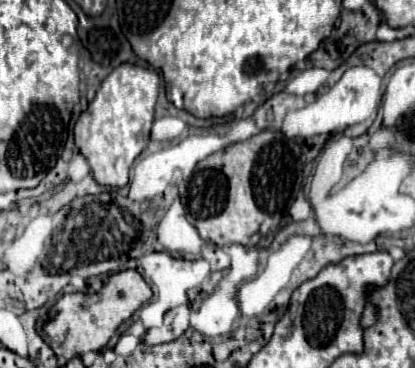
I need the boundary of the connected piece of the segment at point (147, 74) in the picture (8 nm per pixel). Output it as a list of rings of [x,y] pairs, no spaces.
[[[123,63],[113,69],[101,83],[95,99],[75,123],[73,135],[77,149],[89,161],[91,173],[99,185],[125,187],[129,169],[149,143],[153,111],[159,93],[159,75],[153,69]]]

